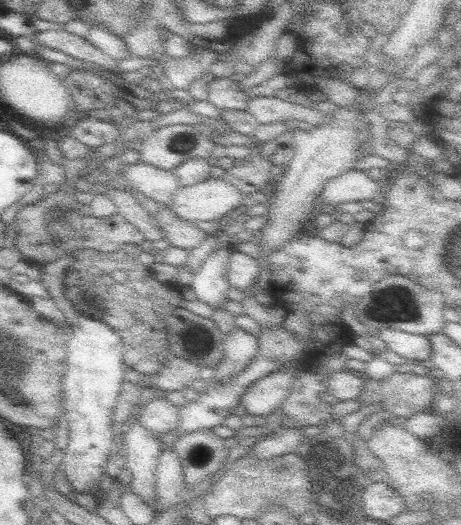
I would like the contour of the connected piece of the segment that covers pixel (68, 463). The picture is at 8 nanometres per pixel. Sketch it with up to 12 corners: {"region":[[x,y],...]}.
{"region":[[82,314],[63,380],[65,488],[98,486],[130,376],[120,334]]}

